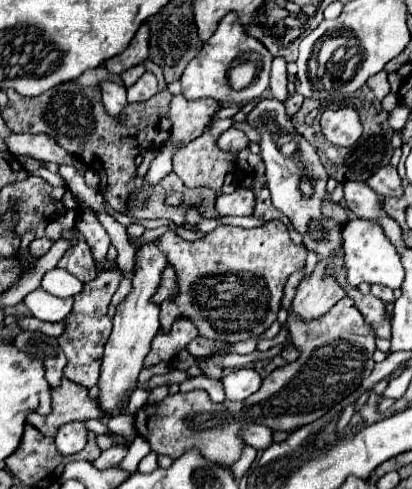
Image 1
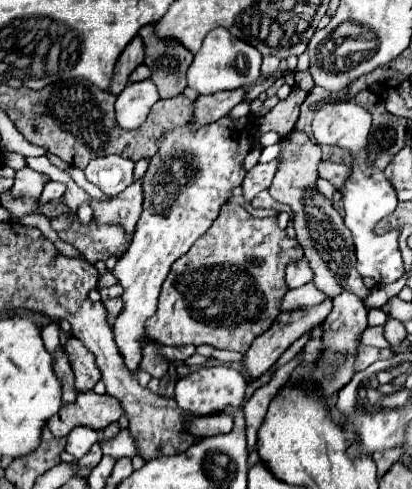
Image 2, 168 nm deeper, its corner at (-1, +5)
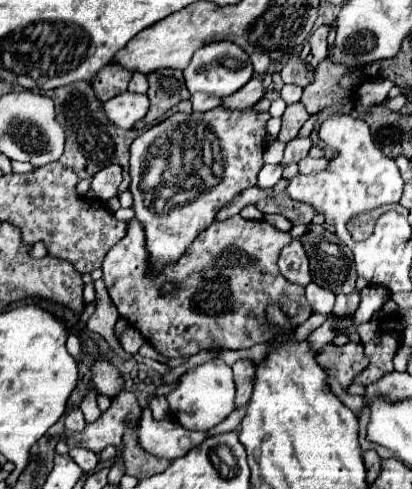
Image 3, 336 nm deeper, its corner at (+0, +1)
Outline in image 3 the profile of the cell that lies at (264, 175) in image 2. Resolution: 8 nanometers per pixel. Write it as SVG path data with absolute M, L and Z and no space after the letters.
M296 137L296 139L292 139L292 141L288 143L288 147L286 147L286 151L284 151L284 161L282 161L282 165L284 165L284 163L292 163L292 161L298 163L302 157L308 155L310 147L312 147L312 139L310 139L310 137Z

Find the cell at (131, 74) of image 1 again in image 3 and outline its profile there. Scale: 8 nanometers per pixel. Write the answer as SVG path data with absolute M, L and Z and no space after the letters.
M134 73L130 83L128 83L130 93L146 93L148 91L148 79L142 73Z

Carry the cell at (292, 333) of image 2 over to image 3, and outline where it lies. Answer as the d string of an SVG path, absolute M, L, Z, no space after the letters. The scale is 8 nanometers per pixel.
M236 361L234 363L234 379L236 379L236 409L244 407L252 395L252 379L254 379L254 363L252 361Z

